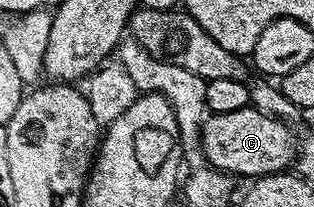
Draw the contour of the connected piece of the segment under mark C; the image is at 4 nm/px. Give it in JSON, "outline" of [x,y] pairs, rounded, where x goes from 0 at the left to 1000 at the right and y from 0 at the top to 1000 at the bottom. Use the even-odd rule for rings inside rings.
{"outline":[[[793,502],[783,522],[758,522],[758,541],[666,546],[637,618],[637,691],[666,807],[812,870],[838,841],[914,826],[933,797],[949,739],[949,667],[930,652],[930,628],[920,594],[838,551]]]}

